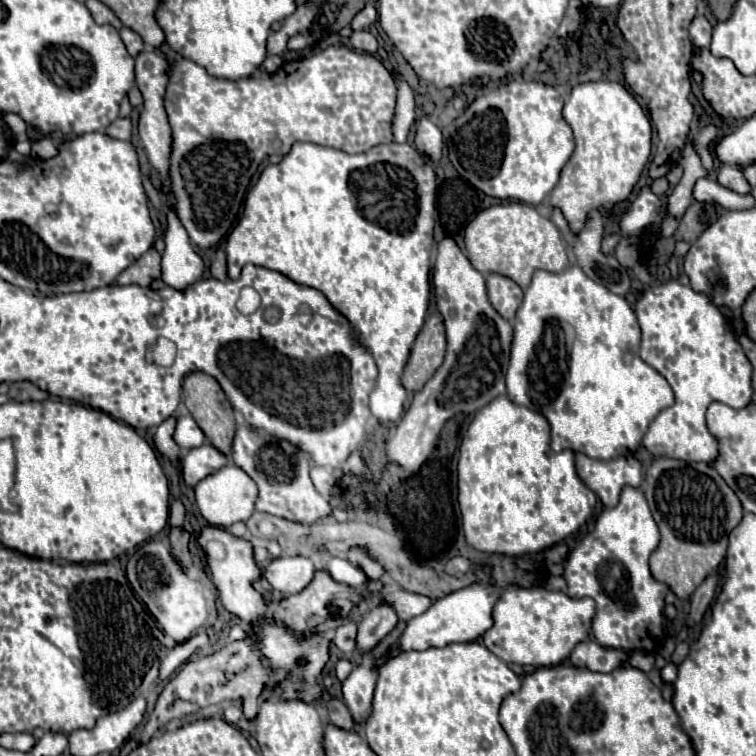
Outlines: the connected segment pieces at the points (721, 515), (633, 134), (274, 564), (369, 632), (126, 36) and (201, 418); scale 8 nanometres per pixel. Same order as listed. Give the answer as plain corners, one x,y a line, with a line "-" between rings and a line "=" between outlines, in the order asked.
656,458
646,470
642,490
662,534
658,548
650,556
650,572
656,580
666,582
678,598
688,598
722,564
730,530
744,516
742,504
714,466
706,462
=
612,80
574,86
564,104
564,118
574,130
576,148
562,168
548,204
558,206
570,222
570,228
578,232
584,226
588,210
610,210
616,202
630,196
650,158
652,124
638,100
620,82
=
280,556
274,558
266,568
266,580
272,584
274,590
282,592
284,596
302,592
314,580
314,574
314,562
302,556
=
378,604
368,612
368,616
358,624
358,636
356,636
356,646
362,654
372,652
382,638
394,630
398,624
396,612
388,604
=
122,28
120,30
120,38
122,38
122,42
126,44
126,48
128,48
128,52
132,54
132,56
136,56
138,52
142,52
144,50
144,42
142,42
142,38
134,32
134,30
130,30
130,28
=
204,372
188,374
184,384
182,384
182,390
184,390
184,404
186,404
188,412
192,414
192,418
196,420
196,424
200,426
200,430
204,432
206,440
228,458
232,438
234,438
234,430
236,430
236,422
234,422
232,404
228,402
224,390
218,386
218,382
212,376
208,376

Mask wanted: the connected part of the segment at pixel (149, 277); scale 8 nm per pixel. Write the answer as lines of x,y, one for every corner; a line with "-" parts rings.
150,248
142,258
138,258
132,266
128,266
120,276
118,284
138,284
138,286
150,286
152,280
160,278
160,254

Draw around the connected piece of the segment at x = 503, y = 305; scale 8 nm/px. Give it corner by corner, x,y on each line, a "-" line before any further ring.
488,274
486,288
488,288
488,300
494,306
494,310
502,318
512,320
522,302
522,288
514,280
502,274

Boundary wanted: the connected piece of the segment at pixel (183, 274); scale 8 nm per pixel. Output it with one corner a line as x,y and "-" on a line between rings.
168,214
168,232
164,236
166,250
162,254
162,280
172,288
188,288
200,280
204,272
202,258
194,252
186,230
176,214

